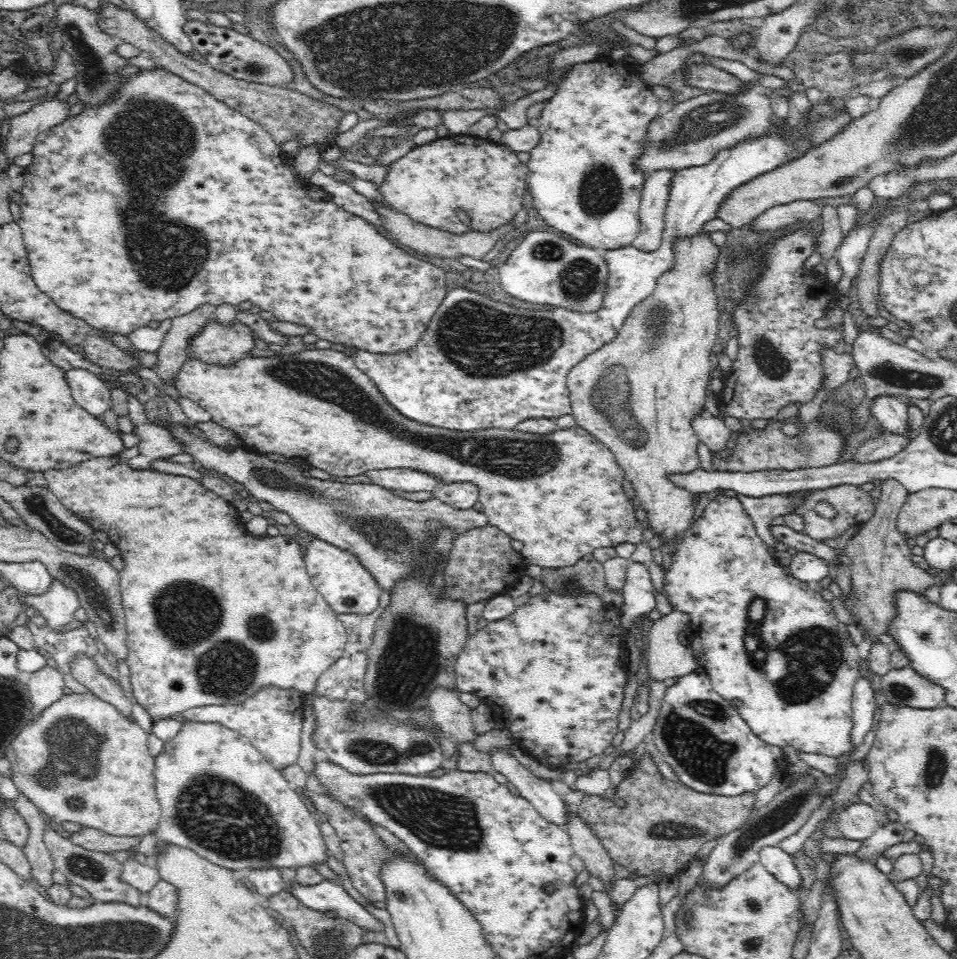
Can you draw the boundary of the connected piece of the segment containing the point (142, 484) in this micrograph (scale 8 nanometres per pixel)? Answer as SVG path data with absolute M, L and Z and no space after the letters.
M97 457L81 461L78 465L47 469L40 473L40 481L52 492L53 496L68 510L84 519L94 531L106 532L113 543L120 550L122 568L118 570L118 589L120 589L120 604L124 611L124 629L126 629L126 647L128 654L126 662L130 671L129 691L153 720L170 719L186 710L205 704L236 704L258 690L266 687L295 690L301 694L309 693L314 688L316 678L330 666L337 664L346 650L348 635L344 632L344 625L336 617L335 610L326 603L320 593L312 586L311 579L305 570L302 558L302 547L296 542L291 533L272 534L260 537L246 529L241 522L240 515L232 504L206 490L195 479L176 474L164 474L153 468L136 469L122 464L118 457Z

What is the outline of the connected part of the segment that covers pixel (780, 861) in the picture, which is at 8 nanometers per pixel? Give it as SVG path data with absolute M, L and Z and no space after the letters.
M764 844L764 853L761 853L759 862L764 868L771 872L780 882L788 886L799 886L805 893L807 888L803 887L803 879L794 861L780 846Z

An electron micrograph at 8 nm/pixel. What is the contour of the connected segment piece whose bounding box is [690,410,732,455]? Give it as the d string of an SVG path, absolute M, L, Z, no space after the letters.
M702 410L690 422L695 436L706 445L713 454L727 448L732 429L726 423L707 410Z

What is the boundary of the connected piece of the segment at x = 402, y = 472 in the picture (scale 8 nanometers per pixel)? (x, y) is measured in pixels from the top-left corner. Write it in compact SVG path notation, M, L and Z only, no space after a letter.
M404 468L367 469L361 475L394 492L426 491L434 493L435 489L438 489L442 483L436 477Z

